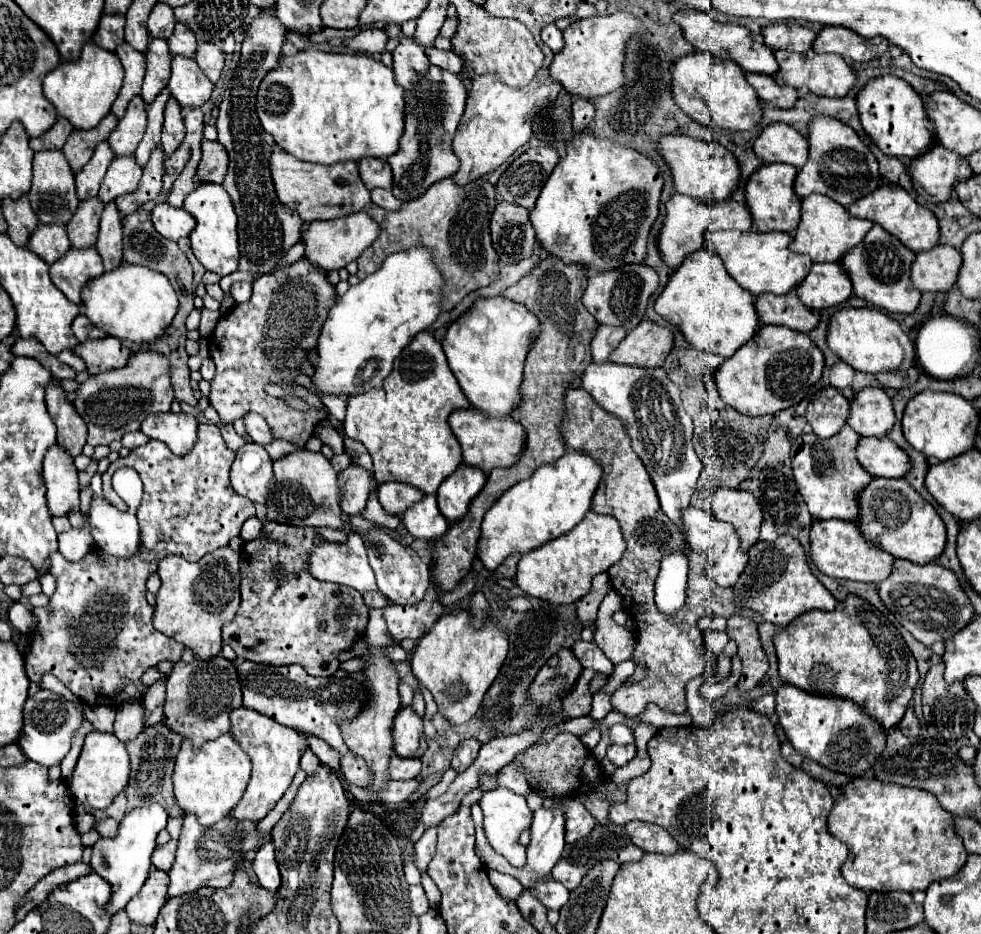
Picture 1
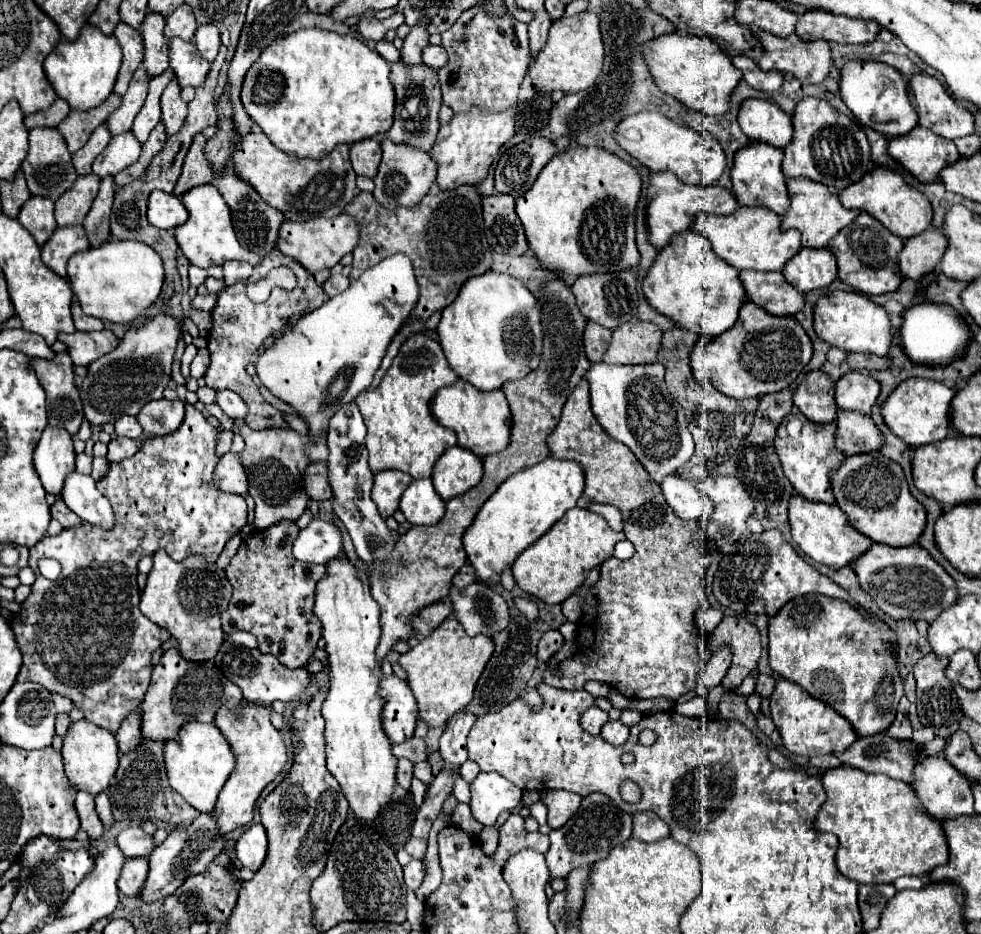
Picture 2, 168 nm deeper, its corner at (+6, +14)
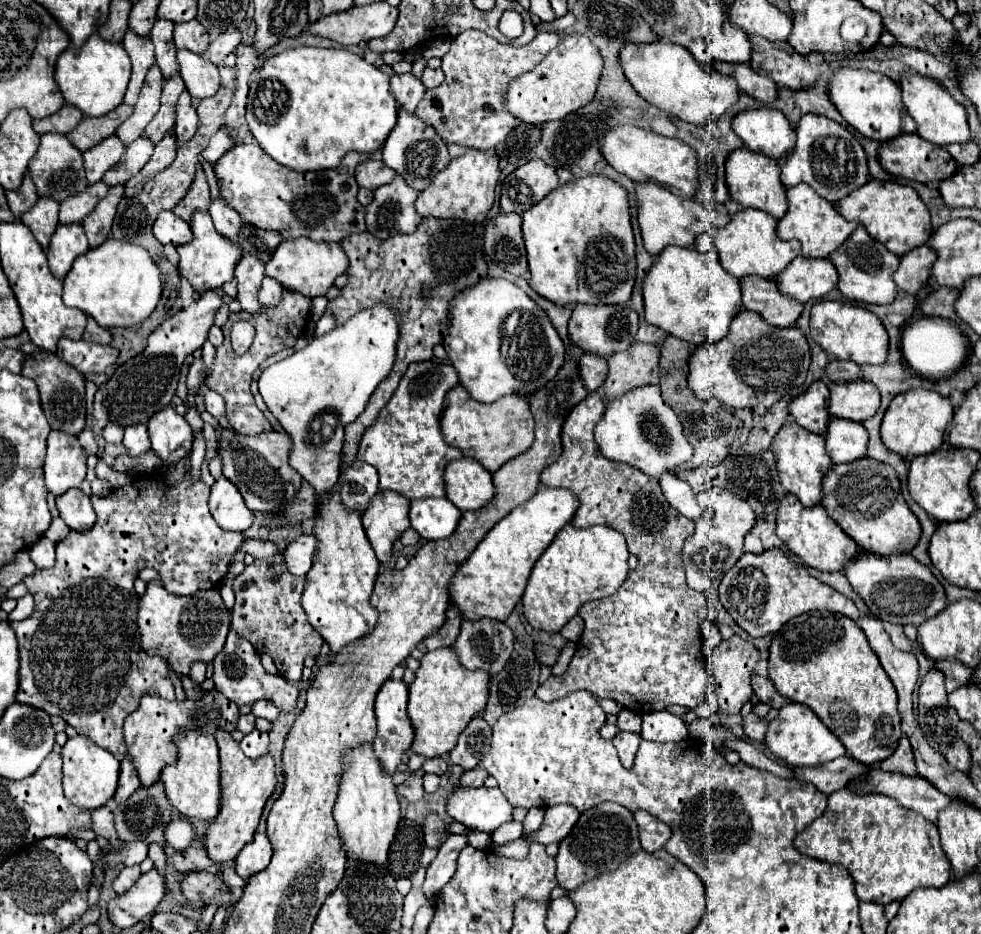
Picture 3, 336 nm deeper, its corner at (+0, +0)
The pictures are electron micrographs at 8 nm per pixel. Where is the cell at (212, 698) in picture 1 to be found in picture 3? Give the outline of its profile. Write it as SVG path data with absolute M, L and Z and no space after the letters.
M210 690L210 692L200 692L198 700L162 700L162 696L146 694L140 700L140 708L132 712L126 722L124 722L124 738L128 744L128 756L134 760L134 766L138 770L142 786L150 786L160 778L160 772L164 766L174 764L178 760L176 752L178 748L174 746L174 736L186 730L196 730L202 734L214 734L216 728L226 728L228 732L236 730L236 720L240 712L238 706L222 692Z

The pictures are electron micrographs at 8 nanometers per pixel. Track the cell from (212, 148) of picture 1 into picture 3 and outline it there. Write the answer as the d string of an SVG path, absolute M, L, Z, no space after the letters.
M198 164L196 168L196 176L194 176L194 182L188 190L188 194L176 204L176 208L172 210L176 216L180 216L182 220L190 222L192 218L192 212L198 210L198 208L208 208L210 204L210 186L206 182L206 174L202 170L202 164Z

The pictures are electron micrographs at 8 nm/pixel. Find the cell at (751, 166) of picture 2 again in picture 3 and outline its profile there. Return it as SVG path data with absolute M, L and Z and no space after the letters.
M746 148L734 150L726 160L726 184L730 190L732 200L742 204L744 208L758 208L780 220L786 214L788 200L786 200L786 188L780 182L778 176L778 162L774 158L750 152Z

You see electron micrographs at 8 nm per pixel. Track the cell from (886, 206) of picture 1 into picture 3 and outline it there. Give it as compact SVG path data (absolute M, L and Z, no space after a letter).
M870 180L868 184L858 188L858 192L852 192L850 196L846 196L846 200L840 200L836 204L836 210L846 220L858 220L872 238L882 242L890 252L898 256L926 244L926 240L932 236L930 212L926 204L920 200L918 192L910 186L892 180L890 182Z

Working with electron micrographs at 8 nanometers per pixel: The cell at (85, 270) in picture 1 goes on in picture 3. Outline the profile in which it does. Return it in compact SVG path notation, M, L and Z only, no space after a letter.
M70 224L70 226L58 226L50 246L48 246L48 266L50 272L58 278L64 280L66 274L72 268L72 262L76 256L82 256L88 252L88 240L84 236L84 230L80 224Z

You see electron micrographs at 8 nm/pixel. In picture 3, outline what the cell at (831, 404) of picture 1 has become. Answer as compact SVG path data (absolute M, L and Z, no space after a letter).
M818 380L810 384L810 388L804 394L796 396L790 402L788 410L794 416L794 420L808 432L826 434L826 420L830 420L828 396L828 386L822 380Z

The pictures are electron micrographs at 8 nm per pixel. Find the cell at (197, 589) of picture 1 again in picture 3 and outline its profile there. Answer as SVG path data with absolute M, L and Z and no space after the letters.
M152 580L140 598L138 628L140 644L150 656L162 656L176 674L190 674L194 662L202 660L210 664L222 652L230 630L230 610L224 606L216 588L196 592L194 596L174 596L164 588L162 580Z

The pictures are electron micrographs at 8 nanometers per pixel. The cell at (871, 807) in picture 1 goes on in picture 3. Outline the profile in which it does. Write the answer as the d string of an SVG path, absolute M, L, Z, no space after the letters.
M842 788L828 796L828 808L820 818L816 818L806 830L796 836L796 848L806 856L812 856L822 862L842 864L854 878L856 896L862 902L890 904L892 900L904 900L916 888L940 888L950 882L950 862L940 848L938 828L916 812L906 812L900 808L898 800L890 800L890 796L866 796L850 792Z

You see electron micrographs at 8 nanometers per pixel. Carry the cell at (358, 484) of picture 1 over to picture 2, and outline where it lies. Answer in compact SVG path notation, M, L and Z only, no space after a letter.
M326 462L310 464L304 472L304 490L308 498L320 502L332 498L332 488L328 486L328 468Z

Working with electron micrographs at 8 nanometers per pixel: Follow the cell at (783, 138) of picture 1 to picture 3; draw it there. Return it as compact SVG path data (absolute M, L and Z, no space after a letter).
M756 108L738 112L732 120L734 132L748 150L780 160L794 148L794 130L786 116L774 108Z

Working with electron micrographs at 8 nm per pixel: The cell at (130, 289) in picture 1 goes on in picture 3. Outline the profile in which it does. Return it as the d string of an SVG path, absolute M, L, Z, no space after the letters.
M108 238L102 246L78 256L64 278L64 304L92 316L102 328L132 328L142 324L162 298L160 270L150 254L126 240Z

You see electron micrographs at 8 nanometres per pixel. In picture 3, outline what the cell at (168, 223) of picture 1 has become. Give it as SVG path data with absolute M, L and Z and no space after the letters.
M160 212L154 222L154 236L162 244L188 244L192 240L190 224L178 218L174 212Z

